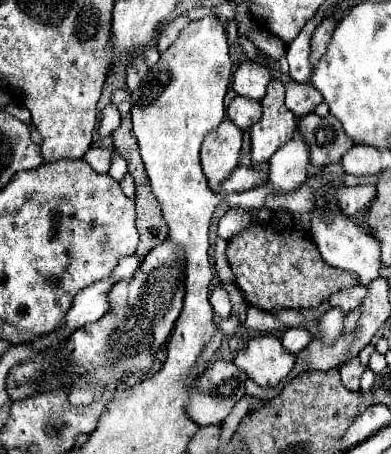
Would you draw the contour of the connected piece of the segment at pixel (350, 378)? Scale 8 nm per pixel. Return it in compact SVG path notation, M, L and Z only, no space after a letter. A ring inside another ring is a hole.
M358 358L350 360L348 364L344 364L344 366L340 368L342 384L344 384L350 392L358 392L358 390L360 390L360 376L362 376L364 368L366 368L366 366L362 366Z

